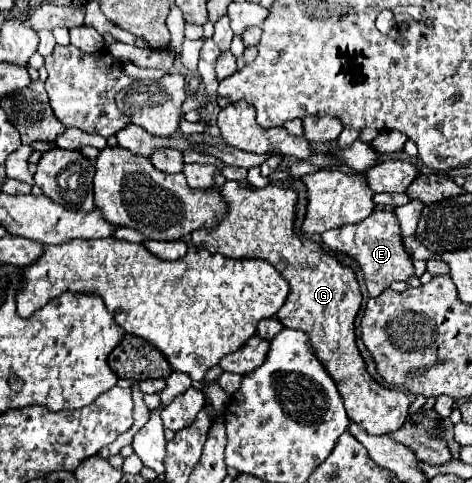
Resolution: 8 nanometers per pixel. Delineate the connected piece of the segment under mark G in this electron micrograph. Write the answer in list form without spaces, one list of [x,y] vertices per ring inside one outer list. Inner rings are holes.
[[[229,180],[221,188],[221,196],[225,198],[225,202],[229,202],[227,218],[223,218],[213,230],[195,230],[191,234],[193,246],[197,250],[207,250],[207,252],[213,252],[213,254],[217,252],[217,254],[223,254],[227,258],[263,258],[271,266],[275,266],[275,270],[279,270],[279,274],[291,286],[287,302],[277,312],[277,320],[285,328],[303,330],[309,336],[311,346],[315,350],[315,356],[319,358],[319,362],[323,364],[327,374],[337,384],[337,390],[339,390],[339,394],[345,402],[345,410],[347,410],[347,416],[351,418],[351,422],[361,424],[369,434],[389,434],[389,432],[397,430],[405,422],[411,402],[409,402],[405,392],[383,388],[367,374],[365,362],[363,362],[363,358],[357,350],[357,344],[355,344],[355,326],[353,326],[355,316],[361,308],[361,300],[363,300],[361,292],[359,292],[359,284],[355,280],[355,274],[349,268],[345,268],[343,264],[339,264],[317,242],[307,240],[305,236],[295,236],[293,218],[295,218],[297,194],[291,188],[277,188],[277,186],[269,184],[261,190],[257,190],[257,188],[251,188],[245,182],[231,182]]]

